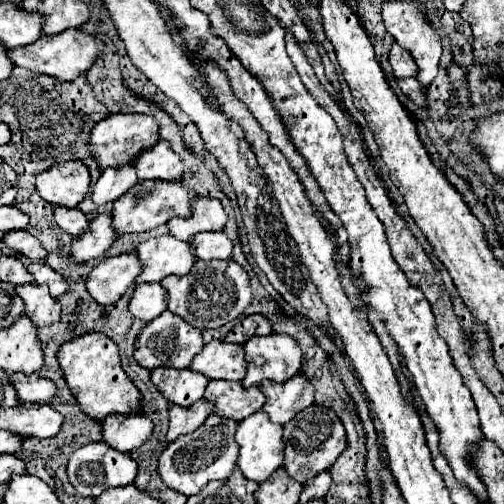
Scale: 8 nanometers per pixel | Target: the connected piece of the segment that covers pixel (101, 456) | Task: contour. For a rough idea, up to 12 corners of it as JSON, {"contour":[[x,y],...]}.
{"contour":[[104,443],[70,455],[66,473],[82,497],[130,485],[138,465]]}

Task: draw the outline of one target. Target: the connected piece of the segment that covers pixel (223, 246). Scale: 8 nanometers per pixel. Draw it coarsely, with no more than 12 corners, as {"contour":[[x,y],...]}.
{"contour":[[196,233],[190,239],[198,259],[230,259],[226,233]]}

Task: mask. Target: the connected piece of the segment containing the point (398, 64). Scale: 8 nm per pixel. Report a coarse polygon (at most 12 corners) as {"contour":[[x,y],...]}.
{"contour":[[398,43],[388,61],[398,79],[414,77],[414,61]]}

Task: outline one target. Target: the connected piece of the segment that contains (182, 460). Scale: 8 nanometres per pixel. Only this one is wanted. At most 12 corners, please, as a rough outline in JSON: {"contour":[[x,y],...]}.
{"contour":[[212,413],[172,441],[158,475],[190,497],[236,467],[236,421]]}

